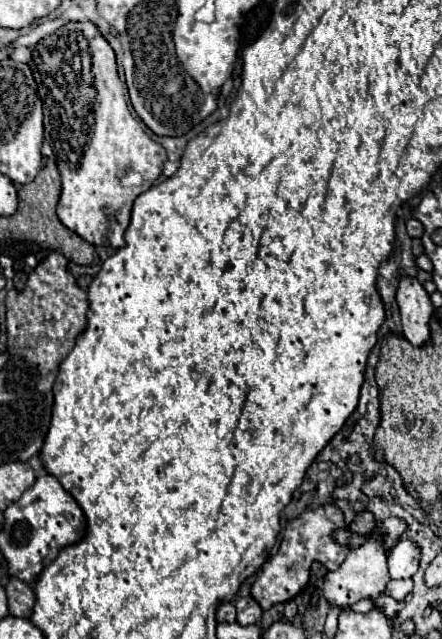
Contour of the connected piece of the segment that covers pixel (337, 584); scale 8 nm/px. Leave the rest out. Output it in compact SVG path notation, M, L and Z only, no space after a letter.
M387 518L379 530L369 534L369 540L363 546L359 546L347 554L345 562L337 570L327 572L327 576L323 580L323 596L331 608L349 606L349 604L355 604L363 598L375 598L385 592L385 586L391 580L389 572L387 572L385 550L389 550L397 544L399 532L403 532L403 520Z

